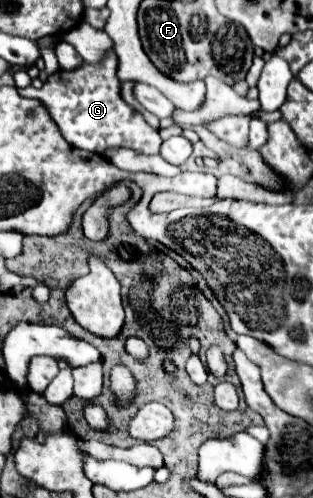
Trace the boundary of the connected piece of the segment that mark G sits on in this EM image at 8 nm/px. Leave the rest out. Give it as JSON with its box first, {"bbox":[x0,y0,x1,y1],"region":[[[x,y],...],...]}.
{"bbox":[20,53,160,155],"region":[[[110,53],[102,65],[90,65],[82,63],[74,71],[56,71],[52,73],[46,83],[40,89],[24,87],[20,89],[22,97],[40,99],[54,121],[58,123],[58,129],[62,137],[84,151],[92,153],[104,153],[114,147],[132,149],[142,155],[156,155],[160,149],[160,135],[156,129],[152,129],[144,117],[134,111],[124,99],[120,97],[120,81],[116,77],[116,55]]]}

